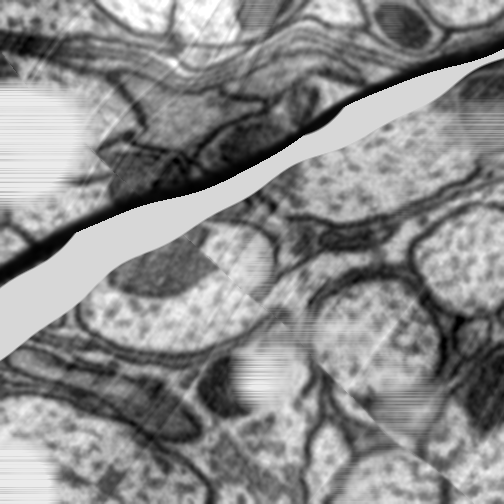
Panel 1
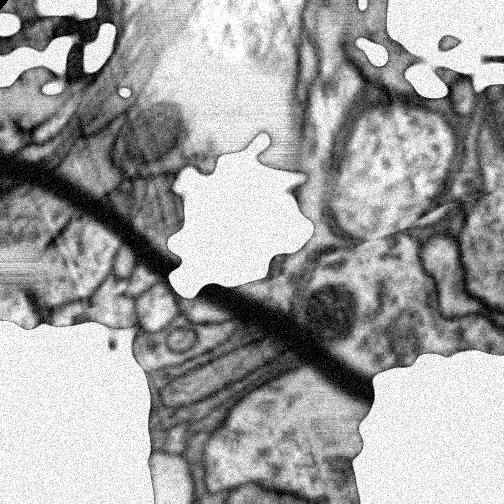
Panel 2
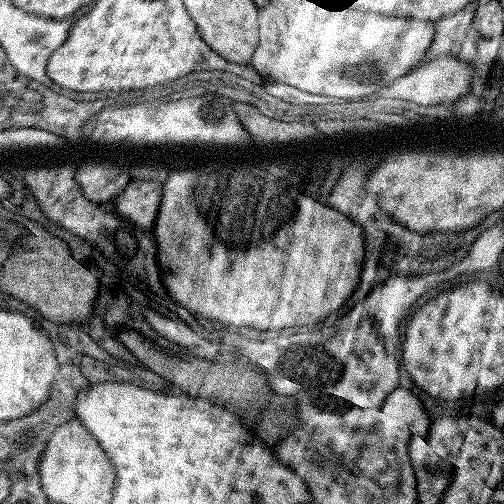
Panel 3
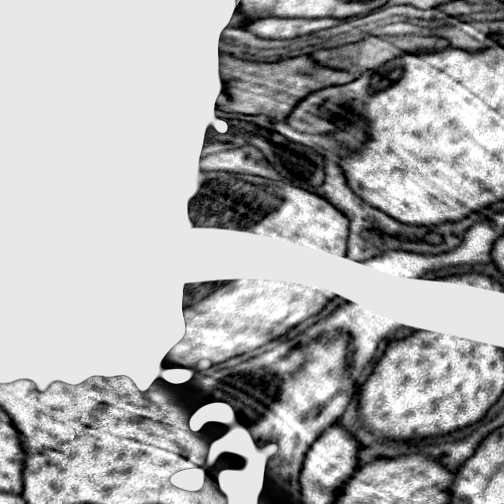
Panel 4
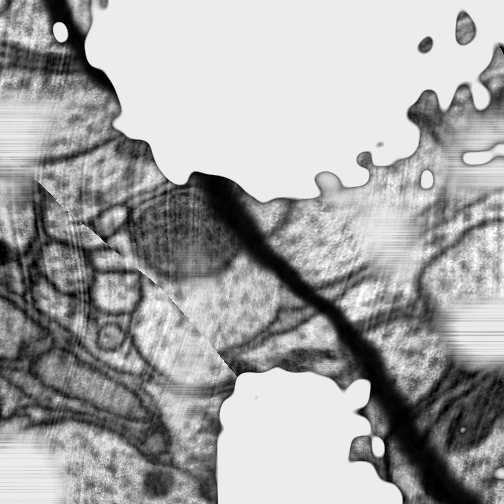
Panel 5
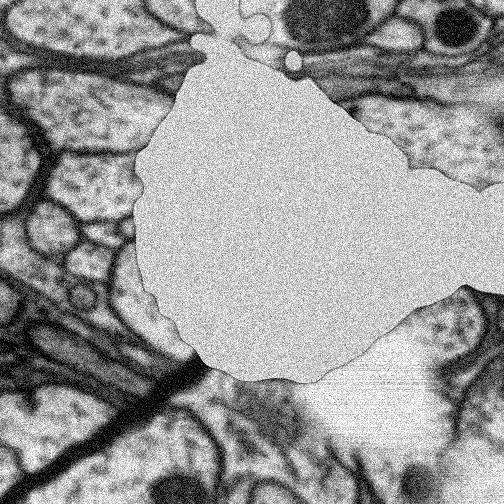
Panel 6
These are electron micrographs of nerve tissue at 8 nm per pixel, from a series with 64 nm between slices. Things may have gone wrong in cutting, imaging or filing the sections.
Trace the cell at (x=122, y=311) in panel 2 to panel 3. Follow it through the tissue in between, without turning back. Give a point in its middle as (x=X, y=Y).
(x=103, y=176)

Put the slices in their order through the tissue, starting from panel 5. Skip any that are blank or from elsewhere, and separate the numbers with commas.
5, 2, 6, 1, 4, 3

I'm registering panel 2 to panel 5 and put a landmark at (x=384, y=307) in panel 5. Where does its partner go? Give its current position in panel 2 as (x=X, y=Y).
(x=344, y=111)

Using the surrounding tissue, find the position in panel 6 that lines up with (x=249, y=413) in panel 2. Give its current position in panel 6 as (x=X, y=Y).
(x=54, y=402)

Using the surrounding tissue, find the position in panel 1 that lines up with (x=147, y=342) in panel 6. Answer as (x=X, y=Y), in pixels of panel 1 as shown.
(x=111, y=348)

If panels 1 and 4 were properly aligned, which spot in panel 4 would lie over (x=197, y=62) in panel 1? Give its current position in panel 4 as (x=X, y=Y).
(x=268, y=34)

